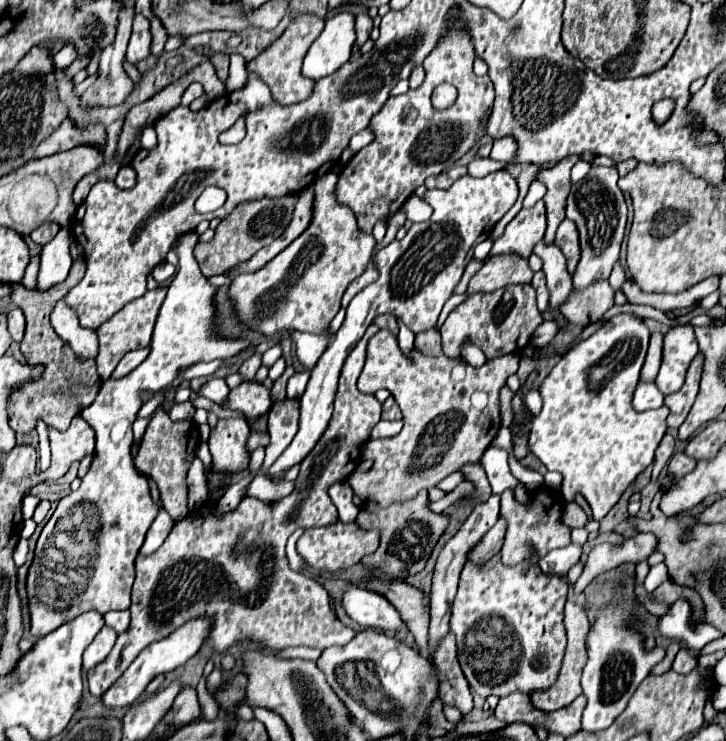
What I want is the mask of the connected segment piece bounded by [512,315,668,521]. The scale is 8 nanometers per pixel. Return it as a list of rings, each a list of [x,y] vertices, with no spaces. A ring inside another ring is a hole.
[[[616,315],[562,355],[539,389],[544,401],[540,415],[528,415],[522,391],[512,399],[514,423],[524,425],[526,421],[530,447],[544,447],[530,451],[550,471],[564,475],[562,495],[566,501],[574,501],[576,493],[586,497],[596,521],[616,505],[624,489],[654,461],[654,451],[666,433],[666,407],[636,413],[630,403],[646,357],[648,339],[650,331],[640,317]],[[598,363],[602,365],[600,381],[590,373]]]

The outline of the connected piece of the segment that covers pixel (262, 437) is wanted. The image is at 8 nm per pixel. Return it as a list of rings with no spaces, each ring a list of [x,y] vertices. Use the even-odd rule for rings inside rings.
[[[250,425],[250,439],[248,439],[248,449],[250,451],[254,451],[258,445],[266,445],[269,443],[269,435],[268,433],[258,433],[252,429],[252,425]]]

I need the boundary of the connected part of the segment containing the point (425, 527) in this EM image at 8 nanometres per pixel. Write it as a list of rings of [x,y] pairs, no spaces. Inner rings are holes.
[[[422,491],[422,493],[418,493],[416,499],[408,501],[406,505],[392,505],[388,509],[382,509],[374,503],[364,505],[356,517],[356,523],[364,531],[372,531],[372,529],[380,531],[380,547],[372,555],[364,557],[360,563],[368,569],[404,579],[408,575],[420,573],[426,567],[426,561],[428,561],[434,545],[438,543],[440,535],[446,531],[446,527],[450,523],[450,515],[434,513],[430,509],[428,491]]]

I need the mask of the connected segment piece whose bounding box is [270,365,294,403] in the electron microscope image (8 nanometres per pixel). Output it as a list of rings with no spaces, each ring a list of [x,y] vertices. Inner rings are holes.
[[[288,365],[288,367],[284,369],[284,373],[274,381],[274,387],[272,387],[272,391],[270,391],[272,403],[280,403],[280,401],[286,399],[286,381],[288,381],[292,375],[294,375],[294,367]]]

